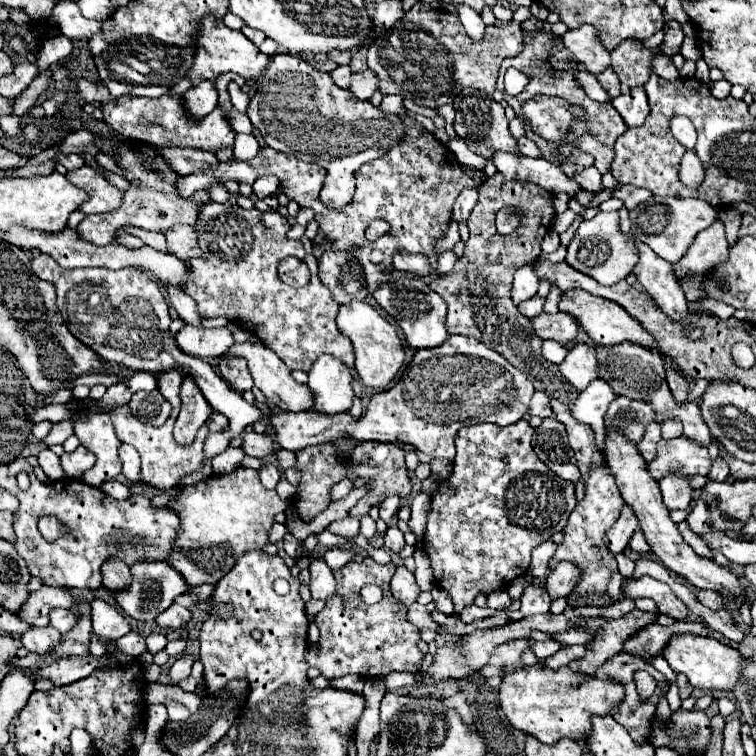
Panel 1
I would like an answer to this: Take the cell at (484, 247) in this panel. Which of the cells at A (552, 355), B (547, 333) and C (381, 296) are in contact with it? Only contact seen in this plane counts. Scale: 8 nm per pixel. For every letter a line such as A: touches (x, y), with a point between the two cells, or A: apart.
A: touches (544, 357)
B: touches (533, 332)
C: touches (444, 302)

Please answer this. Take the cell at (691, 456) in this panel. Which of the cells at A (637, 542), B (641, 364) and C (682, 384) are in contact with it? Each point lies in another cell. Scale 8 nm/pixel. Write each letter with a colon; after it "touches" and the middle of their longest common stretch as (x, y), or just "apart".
A: apart
B: touches (695, 441)
C: apart

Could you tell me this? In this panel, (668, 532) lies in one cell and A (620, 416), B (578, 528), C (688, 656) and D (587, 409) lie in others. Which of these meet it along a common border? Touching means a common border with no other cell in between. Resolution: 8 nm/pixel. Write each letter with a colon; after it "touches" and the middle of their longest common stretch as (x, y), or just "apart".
A: touches (623, 436)
B: touches (616, 482)
C: apart
D: touches (605, 443)

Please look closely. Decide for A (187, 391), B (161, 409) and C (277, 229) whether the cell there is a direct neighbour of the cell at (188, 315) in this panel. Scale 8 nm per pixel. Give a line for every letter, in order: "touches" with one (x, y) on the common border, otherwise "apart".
A: apart
B: apart
C: touches (193, 301)

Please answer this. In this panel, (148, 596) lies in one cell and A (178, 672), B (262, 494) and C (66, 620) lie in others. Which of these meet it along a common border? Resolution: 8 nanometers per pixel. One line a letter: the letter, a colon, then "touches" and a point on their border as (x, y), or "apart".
A: apart
B: touches (179, 574)
C: apart

